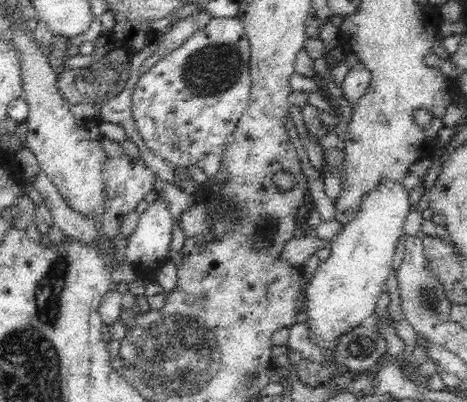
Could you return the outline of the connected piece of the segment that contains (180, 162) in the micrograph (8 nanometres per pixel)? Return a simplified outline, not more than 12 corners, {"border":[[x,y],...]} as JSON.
{"border":[[212,18],[140,76],[146,147],[185,168],[226,144],[250,44]]}

